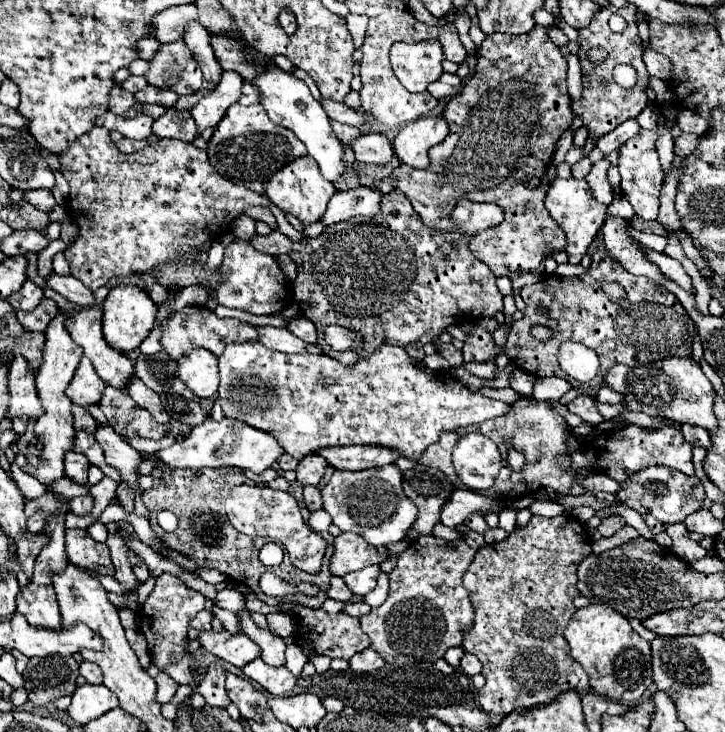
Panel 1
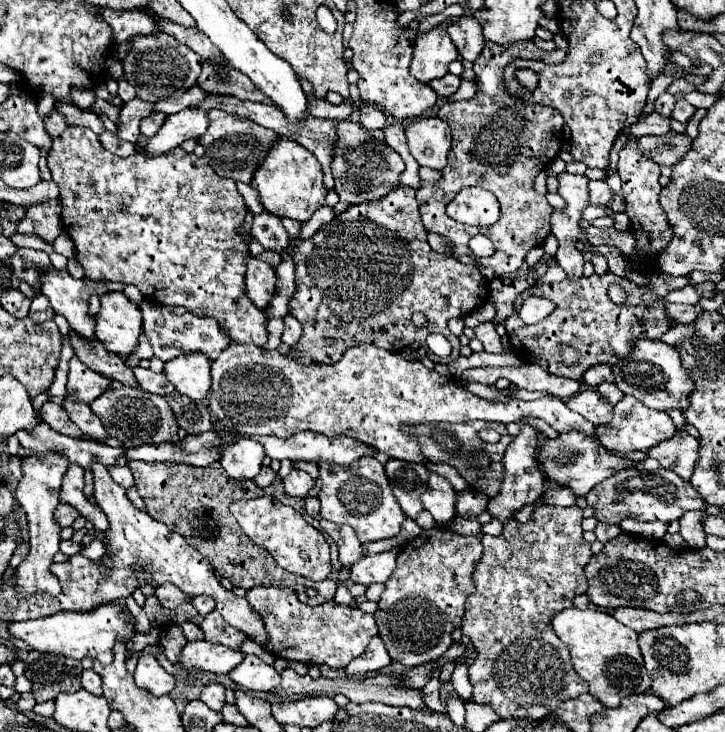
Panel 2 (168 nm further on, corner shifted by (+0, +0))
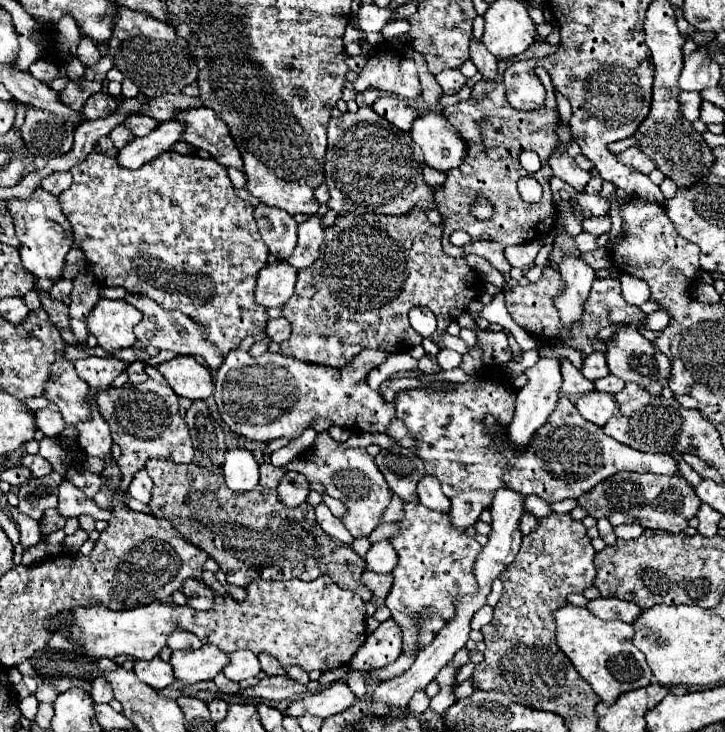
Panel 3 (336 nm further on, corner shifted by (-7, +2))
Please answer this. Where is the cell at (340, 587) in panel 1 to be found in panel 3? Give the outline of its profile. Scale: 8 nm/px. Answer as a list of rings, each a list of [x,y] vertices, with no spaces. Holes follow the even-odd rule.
[[[363,572],[361,582],[373,592],[375,598],[381,598],[383,600],[389,594],[391,576],[381,576],[381,574],[375,574],[375,572]]]

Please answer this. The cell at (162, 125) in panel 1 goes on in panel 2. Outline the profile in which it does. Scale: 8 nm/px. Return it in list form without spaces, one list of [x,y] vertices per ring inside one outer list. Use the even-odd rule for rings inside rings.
[[[150,114],[150,116],[146,116],[146,118],[142,118],[142,126],[140,126],[140,132],[144,134],[144,136],[154,136],[156,132],[158,132],[158,128],[162,126],[162,122],[166,120],[166,114]]]

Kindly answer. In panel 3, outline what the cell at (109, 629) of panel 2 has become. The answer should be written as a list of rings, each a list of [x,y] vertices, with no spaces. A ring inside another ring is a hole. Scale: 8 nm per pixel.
[[[327,574],[313,582],[253,580],[245,590],[247,598],[243,602],[215,594],[213,608],[205,612],[193,610],[187,604],[169,606],[161,602],[131,610],[111,610],[105,604],[73,608],[73,624],[55,628],[53,632],[77,642],[79,650],[91,658],[115,658],[125,654],[133,660],[151,660],[161,652],[171,632],[179,626],[197,634],[203,644],[215,644],[227,654],[245,648],[255,654],[267,652],[277,658],[281,666],[297,664],[305,672],[325,672],[345,666],[367,640],[365,602],[357,594],[337,588]]]

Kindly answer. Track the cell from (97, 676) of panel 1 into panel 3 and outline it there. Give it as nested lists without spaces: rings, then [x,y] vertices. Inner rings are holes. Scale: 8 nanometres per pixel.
[[[99,676],[93,680],[93,690],[91,690],[91,696],[95,702],[111,702],[113,700],[113,692],[111,692],[111,684]]]

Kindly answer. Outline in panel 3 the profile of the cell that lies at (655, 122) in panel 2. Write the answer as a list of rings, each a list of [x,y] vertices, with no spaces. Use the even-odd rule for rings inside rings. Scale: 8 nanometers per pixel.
[[[681,92],[679,94],[679,112],[685,120],[695,122],[699,118],[699,106],[701,106],[699,92]]]

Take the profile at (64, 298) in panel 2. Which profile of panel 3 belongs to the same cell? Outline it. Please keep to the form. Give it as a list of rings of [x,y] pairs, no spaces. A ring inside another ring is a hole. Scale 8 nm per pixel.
[[[37,188],[29,200],[7,200],[7,206],[13,216],[15,236],[21,242],[19,254],[21,254],[25,270],[35,274],[37,278],[47,278],[53,284],[57,284],[63,278],[65,256],[73,244],[71,224],[67,222],[61,210],[59,198],[45,192],[43,188]]]

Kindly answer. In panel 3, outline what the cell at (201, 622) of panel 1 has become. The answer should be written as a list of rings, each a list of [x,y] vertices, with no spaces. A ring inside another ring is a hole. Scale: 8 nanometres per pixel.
[[[177,628],[177,630],[169,636],[167,644],[169,644],[173,650],[189,650],[189,648],[195,650],[195,648],[203,646],[203,642],[201,642],[193,632],[183,630],[183,628]]]

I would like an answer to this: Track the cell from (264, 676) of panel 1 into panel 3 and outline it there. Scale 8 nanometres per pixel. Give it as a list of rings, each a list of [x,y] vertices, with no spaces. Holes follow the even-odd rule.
[[[251,650],[233,652],[233,654],[229,654],[229,658],[231,658],[231,662],[227,668],[223,668],[223,674],[233,682],[255,678],[261,672],[261,664],[257,660],[257,654],[253,654]]]

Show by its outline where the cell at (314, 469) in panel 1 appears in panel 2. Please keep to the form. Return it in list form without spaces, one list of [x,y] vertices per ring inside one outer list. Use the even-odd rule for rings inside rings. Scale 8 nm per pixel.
[[[292,468],[292,472],[286,478],[282,478],[282,486],[284,486],[284,494],[286,496],[306,498],[310,488],[314,486],[314,480],[312,480],[312,476],[308,472]]]

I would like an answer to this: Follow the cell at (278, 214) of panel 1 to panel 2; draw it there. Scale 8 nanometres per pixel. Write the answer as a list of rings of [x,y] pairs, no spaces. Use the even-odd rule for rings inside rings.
[[[236,182],[237,189],[242,197],[245,199],[246,206],[255,215],[260,214],[264,210],[263,206],[260,204],[258,198],[258,192],[250,186],[250,184],[245,184],[242,182]]]

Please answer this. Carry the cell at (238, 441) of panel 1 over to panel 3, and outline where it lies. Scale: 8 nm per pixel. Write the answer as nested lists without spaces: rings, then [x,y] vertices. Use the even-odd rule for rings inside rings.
[[[245,448],[229,450],[223,464],[225,482],[233,492],[247,492],[259,484],[259,462]]]

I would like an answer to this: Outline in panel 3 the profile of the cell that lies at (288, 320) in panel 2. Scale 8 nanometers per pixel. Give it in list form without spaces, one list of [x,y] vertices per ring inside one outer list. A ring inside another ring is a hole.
[[[285,318],[269,320],[265,332],[271,336],[273,342],[285,342],[285,340],[289,340],[289,336],[291,336],[291,324],[289,324],[289,320],[285,320]]]

